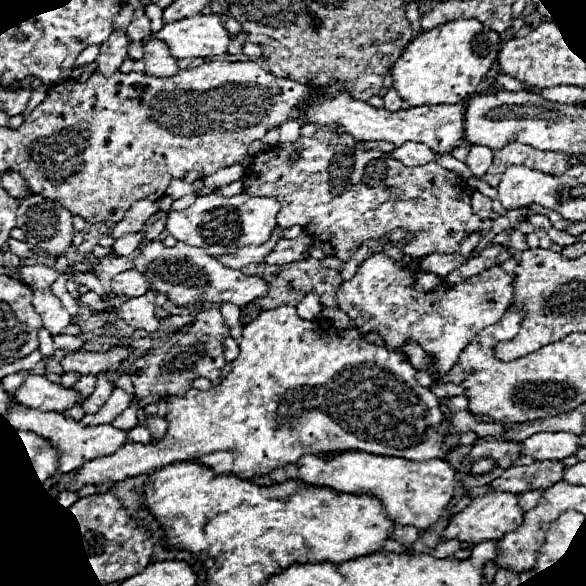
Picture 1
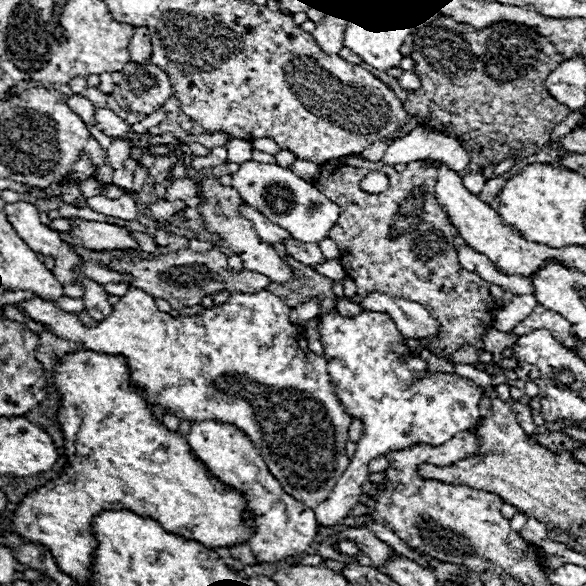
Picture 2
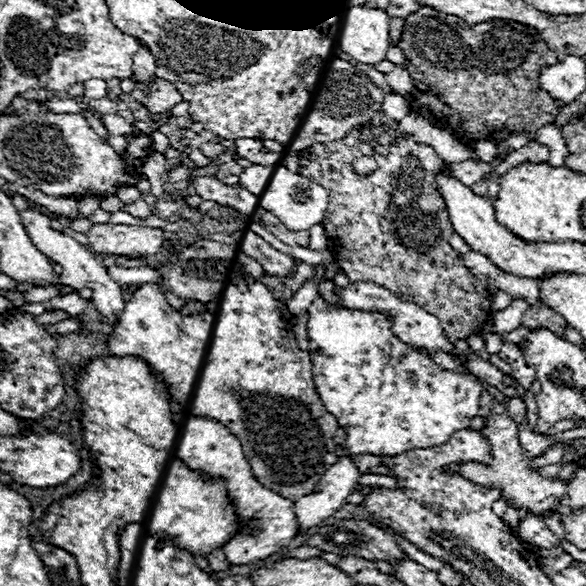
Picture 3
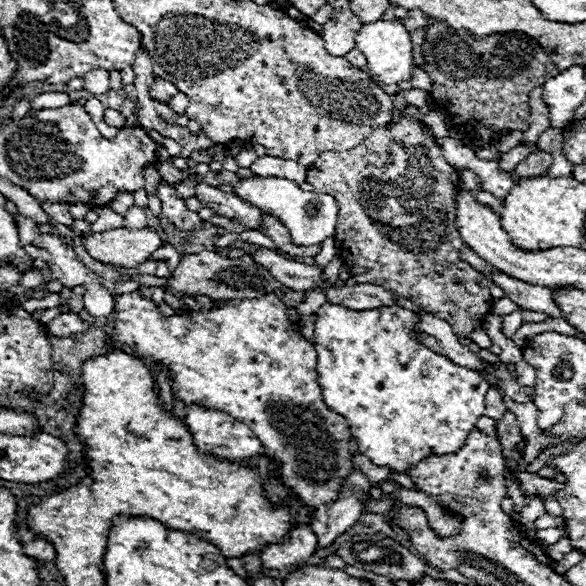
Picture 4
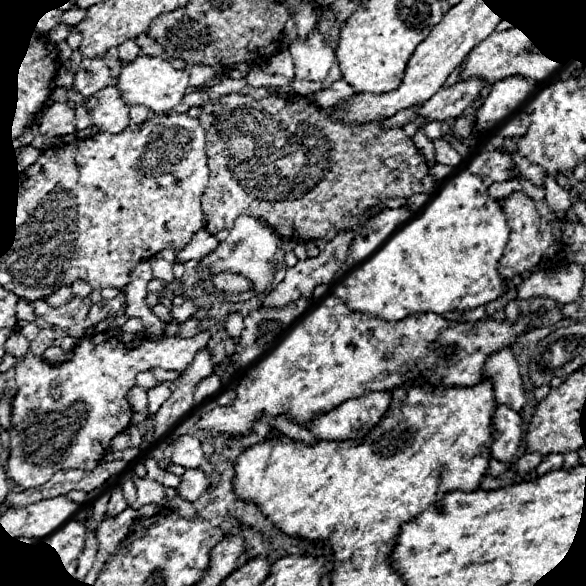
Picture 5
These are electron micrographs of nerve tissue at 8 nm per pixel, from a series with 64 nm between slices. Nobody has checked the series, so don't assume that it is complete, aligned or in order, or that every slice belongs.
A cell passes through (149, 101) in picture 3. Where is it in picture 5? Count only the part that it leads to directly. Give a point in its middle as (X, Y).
(62, 296)

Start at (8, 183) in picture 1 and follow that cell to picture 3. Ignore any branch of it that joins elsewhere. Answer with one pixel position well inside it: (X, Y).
(144, 61)

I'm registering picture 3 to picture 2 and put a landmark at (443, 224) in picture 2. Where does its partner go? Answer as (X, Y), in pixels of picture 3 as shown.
(437, 216)

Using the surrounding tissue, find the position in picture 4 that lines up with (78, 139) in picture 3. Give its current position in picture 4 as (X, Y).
(73, 135)

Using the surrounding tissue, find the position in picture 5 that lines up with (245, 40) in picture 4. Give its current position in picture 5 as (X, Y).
(60, 201)

